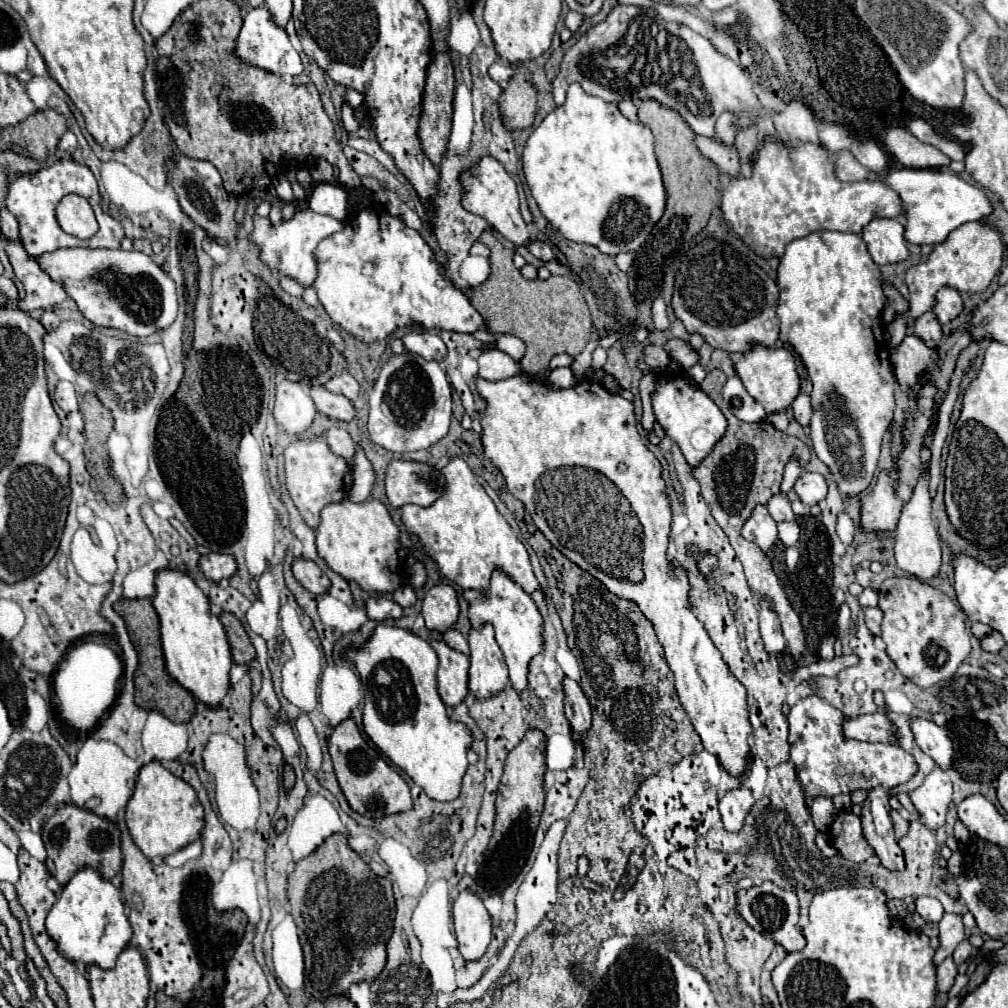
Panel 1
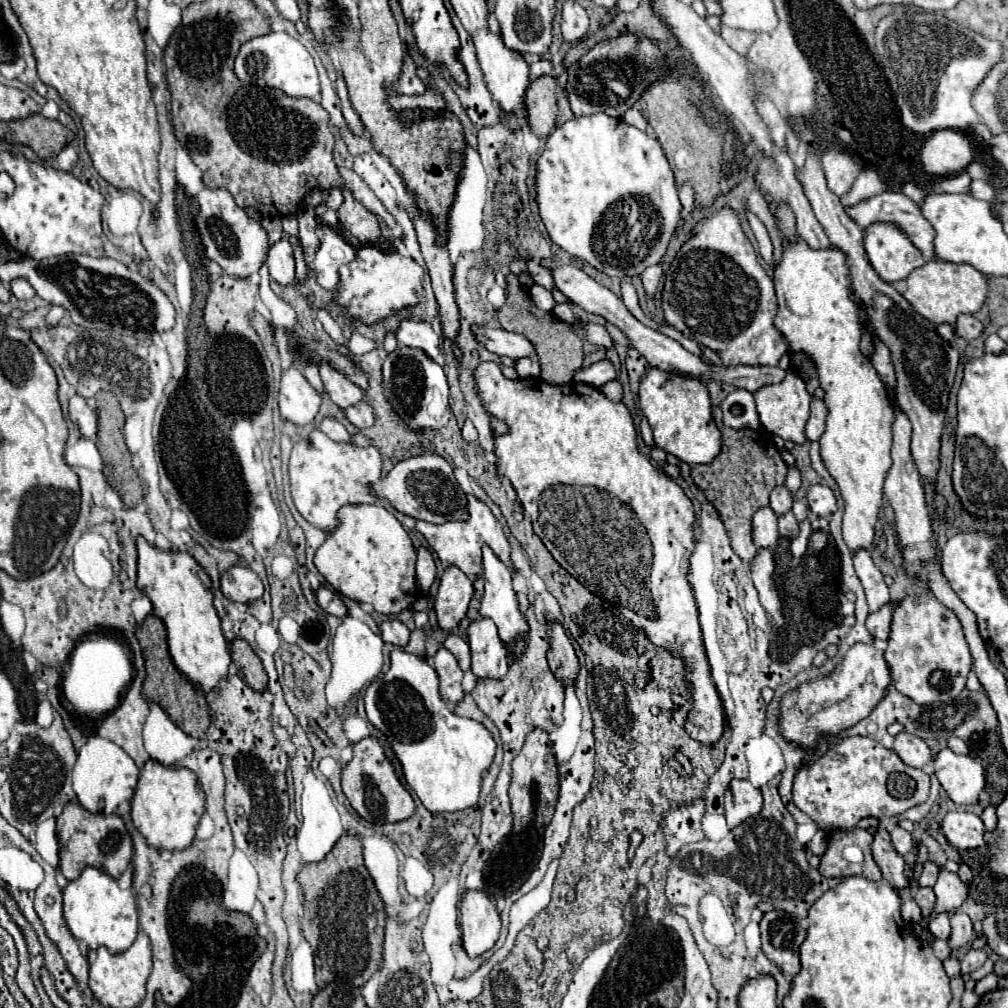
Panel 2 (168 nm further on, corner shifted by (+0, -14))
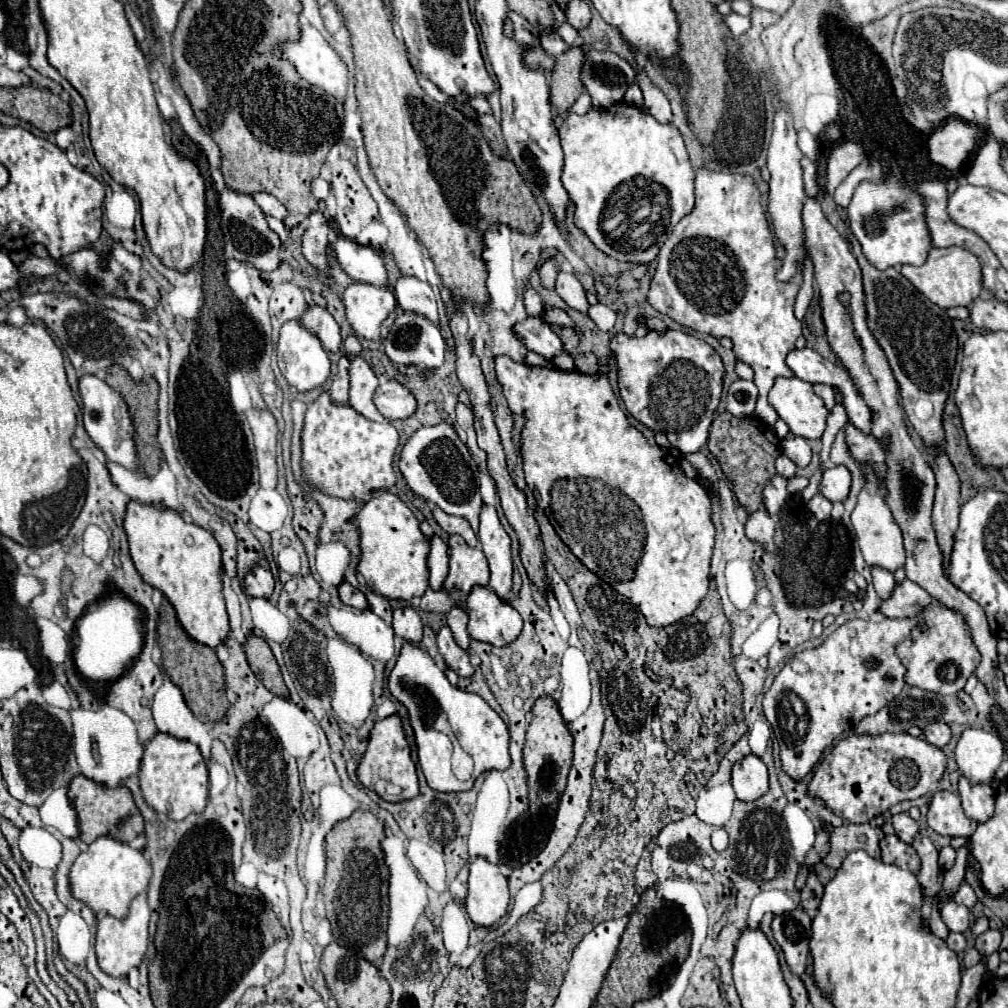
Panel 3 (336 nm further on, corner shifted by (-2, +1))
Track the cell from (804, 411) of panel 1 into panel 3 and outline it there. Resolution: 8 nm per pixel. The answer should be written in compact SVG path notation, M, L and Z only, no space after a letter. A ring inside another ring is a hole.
M817 383L817 385L813 385L813 389L815 389L815 395L825 401L825 407L827 409L831 409L835 405L835 391L833 391L833 387Z

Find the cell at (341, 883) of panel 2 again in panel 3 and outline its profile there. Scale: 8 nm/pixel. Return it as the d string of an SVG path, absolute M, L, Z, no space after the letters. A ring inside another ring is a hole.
M357 809L351 817L335 825L335 829L331 829L325 837L327 871L321 893L335 943L343 947L355 947L371 963L381 959L387 949L389 873L379 845L381 839L383 825L371 811L365 809Z

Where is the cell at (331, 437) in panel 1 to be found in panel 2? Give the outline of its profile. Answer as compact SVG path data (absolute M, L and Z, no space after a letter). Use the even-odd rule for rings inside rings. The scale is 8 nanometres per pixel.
M323 418L319 428L333 440L339 440L339 442L351 442L351 436L349 432L345 430L345 426L341 422L337 422L335 418Z

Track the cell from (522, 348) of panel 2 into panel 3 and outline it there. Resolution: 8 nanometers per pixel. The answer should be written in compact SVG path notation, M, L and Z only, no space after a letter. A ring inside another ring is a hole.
M527 317L513 325L513 333L519 341L525 343L527 349L551 359L555 353L563 351L559 337L551 331L551 327L543 321L543 317Z

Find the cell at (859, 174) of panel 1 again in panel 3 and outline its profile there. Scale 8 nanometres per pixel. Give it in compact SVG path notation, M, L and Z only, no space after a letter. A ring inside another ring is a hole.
M841 143L831 149L831 155L827 159L827 193L831 195L835 187L865 159L865 151L857 143Z

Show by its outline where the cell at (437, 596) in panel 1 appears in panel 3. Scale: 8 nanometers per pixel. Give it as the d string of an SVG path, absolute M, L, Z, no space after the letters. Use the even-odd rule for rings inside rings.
M459 535L449 537L449 575L443 583L445 591L471 593L473 587L485 587L489 567L479 547L469 547Z

